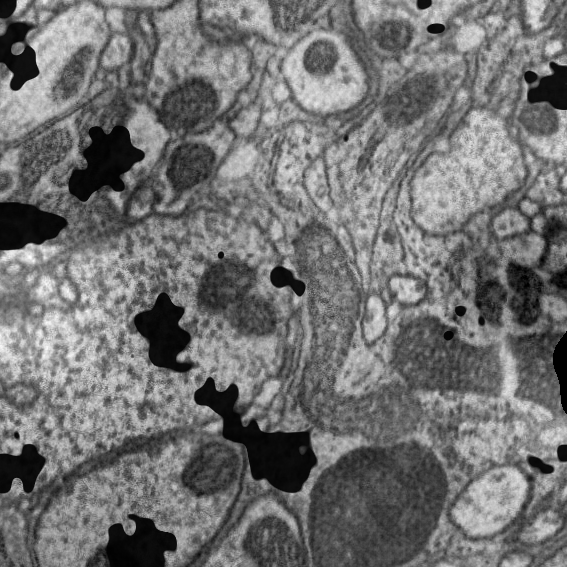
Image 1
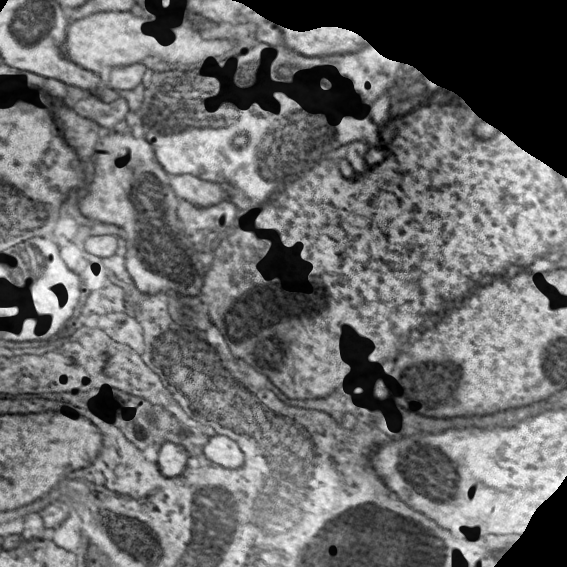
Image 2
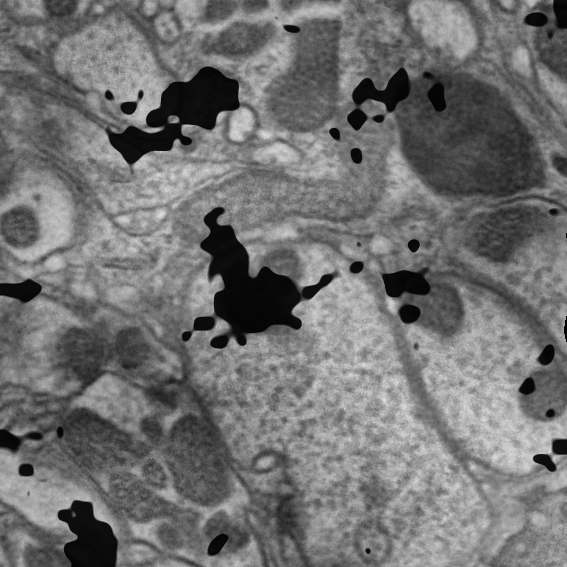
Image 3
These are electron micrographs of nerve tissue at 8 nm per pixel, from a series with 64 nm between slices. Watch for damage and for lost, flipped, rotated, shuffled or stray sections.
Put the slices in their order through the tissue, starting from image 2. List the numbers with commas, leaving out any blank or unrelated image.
2, 3, 1

